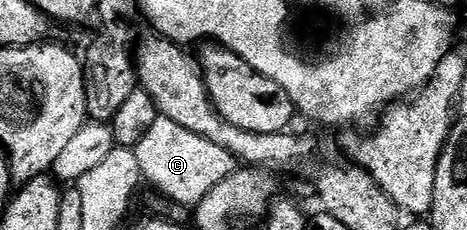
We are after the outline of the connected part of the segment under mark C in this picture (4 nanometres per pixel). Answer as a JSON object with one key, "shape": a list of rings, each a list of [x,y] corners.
{"shape":[[[161,116],[156,118],[154,126],[146,132],[142,142],[136,144],[134,151],[141,177],[147,183],[149,181],[155,191],[189,208],[200,204],[202,198],[214,186],[236,172],[240,166],[239,160],[229,151],[202,138],[201,135],[191,134],[190,130],[185,130],[178,123]]]}

